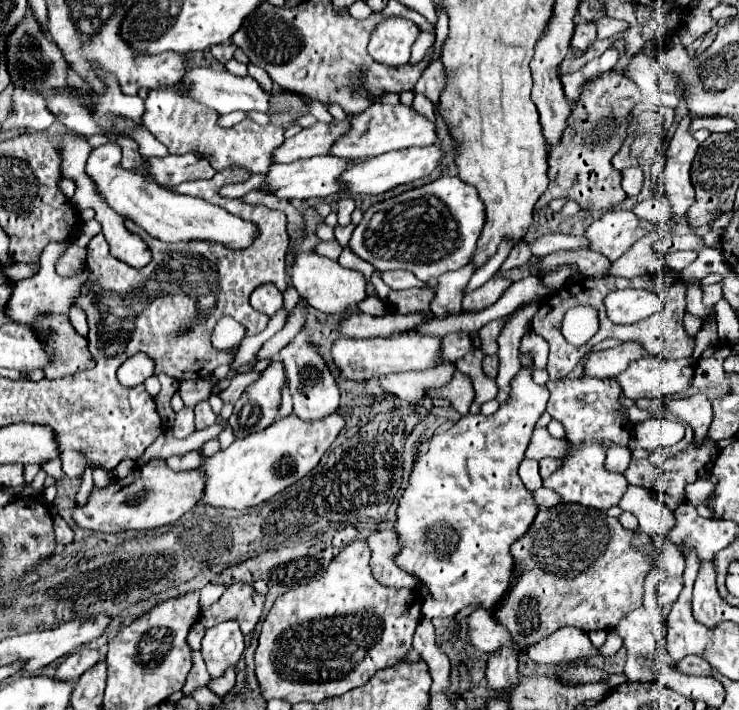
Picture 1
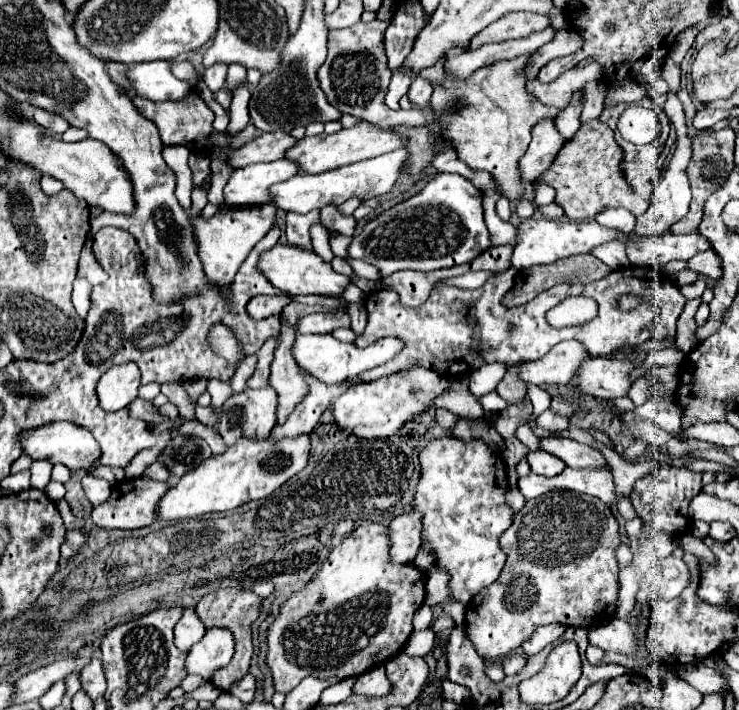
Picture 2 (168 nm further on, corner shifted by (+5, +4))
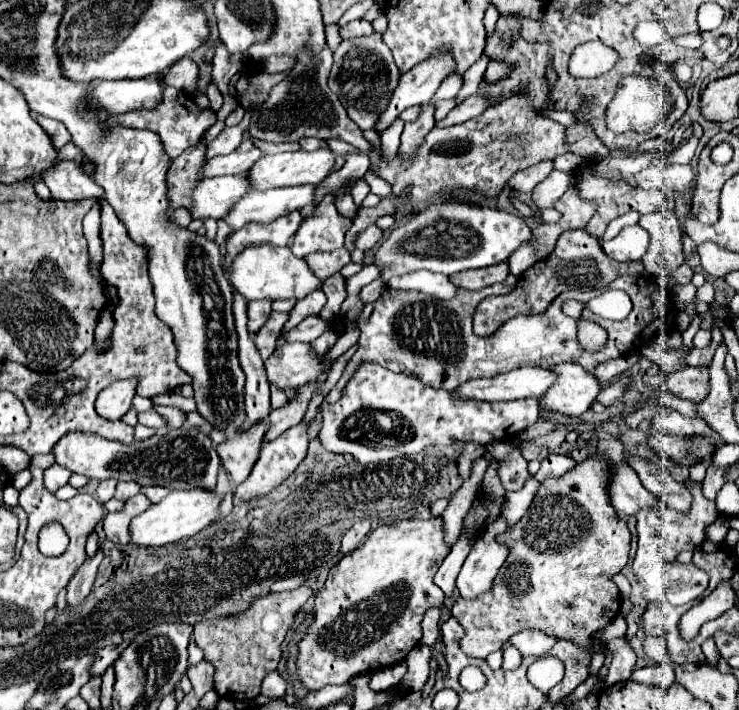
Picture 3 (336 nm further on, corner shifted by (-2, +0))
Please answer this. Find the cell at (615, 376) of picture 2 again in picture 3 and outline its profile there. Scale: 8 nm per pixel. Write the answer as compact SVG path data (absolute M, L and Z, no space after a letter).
M560 363L550 369L556 381L538 399L540 411L554 411L566 417L582 415L600 393L600 383L592 373L586 373L580 365Z

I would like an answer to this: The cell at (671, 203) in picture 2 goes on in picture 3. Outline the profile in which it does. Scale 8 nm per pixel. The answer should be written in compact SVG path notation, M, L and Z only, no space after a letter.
M660 211L642 215L640 225L650 233L650 247L642 259L648 275L668 275L686 261L682 251L682 229L676 213Z

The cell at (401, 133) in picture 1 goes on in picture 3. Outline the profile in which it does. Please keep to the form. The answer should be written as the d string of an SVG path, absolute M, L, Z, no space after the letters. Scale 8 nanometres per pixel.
M304 149L294 151L294 153L276 153L276 155L264 155L260 161L252 165L252 169L246 173L248 183L252 189L266 191L266 189L276 189L276 187L294 187L294 185L318 185L324 181L334 165L334 151L330 149L318 149L314 153L308 153Z

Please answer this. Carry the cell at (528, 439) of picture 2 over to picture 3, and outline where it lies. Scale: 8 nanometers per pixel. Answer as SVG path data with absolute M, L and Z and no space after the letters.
M482 457L482 459L478 459L474 463L470 479L466 483L462 483L462 487L454 493L454 497L450 499L446 511L442 513L446 544L450 548L452 547L452 543L460 537L460 531L462 531L460 521L464 519L464 513L468 513L468 509L472 507L472 501L480 493L480 485L482 485L482 477L486 473L486 467L488 467L488 459L486 457Z

